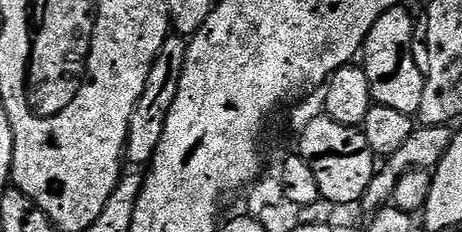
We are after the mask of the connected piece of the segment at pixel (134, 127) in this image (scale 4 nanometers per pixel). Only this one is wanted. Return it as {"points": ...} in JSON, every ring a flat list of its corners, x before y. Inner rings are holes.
{"points":[[170,36,166,38,163,48,159,48,151,64,143,96,139,96,133,109,129,135,125,141,125,158,137,166,144,167,149,163,155,156,155,148,159,148,159,140,163,136,163,124,167,124,167,112,171,112,171,104,175,104,175,92,179,92,179,80,183,76,183,64,186,60,186,39,181,36]]}

